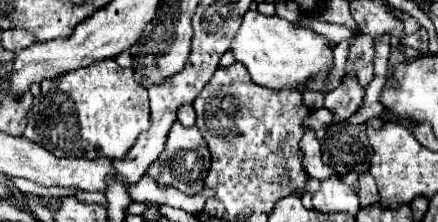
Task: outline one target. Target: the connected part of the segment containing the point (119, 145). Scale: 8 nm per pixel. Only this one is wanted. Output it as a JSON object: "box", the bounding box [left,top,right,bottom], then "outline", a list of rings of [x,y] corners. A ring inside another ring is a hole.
{"box":[24,59,150,159],"outline":[[[102,59],[84,69],[68,71],[58,79],[42,81],[42,93],[34,97],[34,105],[28,111],[24,137],[56,157],[70,157],[68,153],[100,153],[76,157],[122,159],[146,127],[150,127],[146,87],[134,79],[132,69],[122,69],[114,59]]]}

